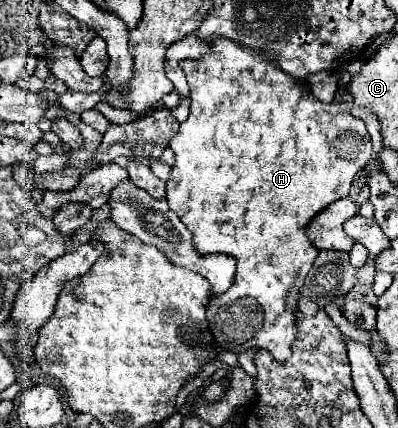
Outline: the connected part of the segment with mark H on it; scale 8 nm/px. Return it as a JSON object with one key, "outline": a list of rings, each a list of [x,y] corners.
{"outline":[[[219,37],[219,41],[211,43],[211,53],[207,53],[199,61],[181,61],[181,69],[187,75],[191,107],[189,107],[189,117],[181,123],[179,131],[169,141],[169,147],[175,151],[175,165],[173,165],[171,177],[167,181],[167,203],[175,213],[179,213],[181,221],[193,233],[193,245],[199,251],[199,255],[227,253],[227,255],[237,259],[237,271],[235,271],[233,285],[221,295],[211,293],[211,299],[207,303],[207,321],[209,321],[209,329],[213,331],[213,345],[217,349],[227,349],[227,351],[233,351],[237,355],[247,351],[247,349],[257,349],[257,351],[265,349],[273,355],[273,359],[277,363],[283,363],[285,359],[291,357],[291,343],[295,341],[295,335],[297,335],[295,333],[297,325],[295,325],[293,313],[295,313],[297,301],[299,301],[299,289],[301,289],[299,279],[305,277],[305,273],[311,269],[311,265],[319,253],[317,247],[307,237],[307,225],[327,205],[331,205],[333,201],[337,201],[349,193],[353,177],[361,171],[363,165],[369,163],[371,137],[365,129],[365,123],[351,115],[347,103],[337,103],[337,101],[321,103],[309,91],[305,81],[295,79],[295,77],[287,77],[287,73],[279,73],[279,69],[275,69],[275,65],[271,65],[271,61],[263,61],[263,57],[259,57],[259,53],[251,53],[251,49],[239,49],[239,45],[235,45],[233,41],[223,41]]]}

